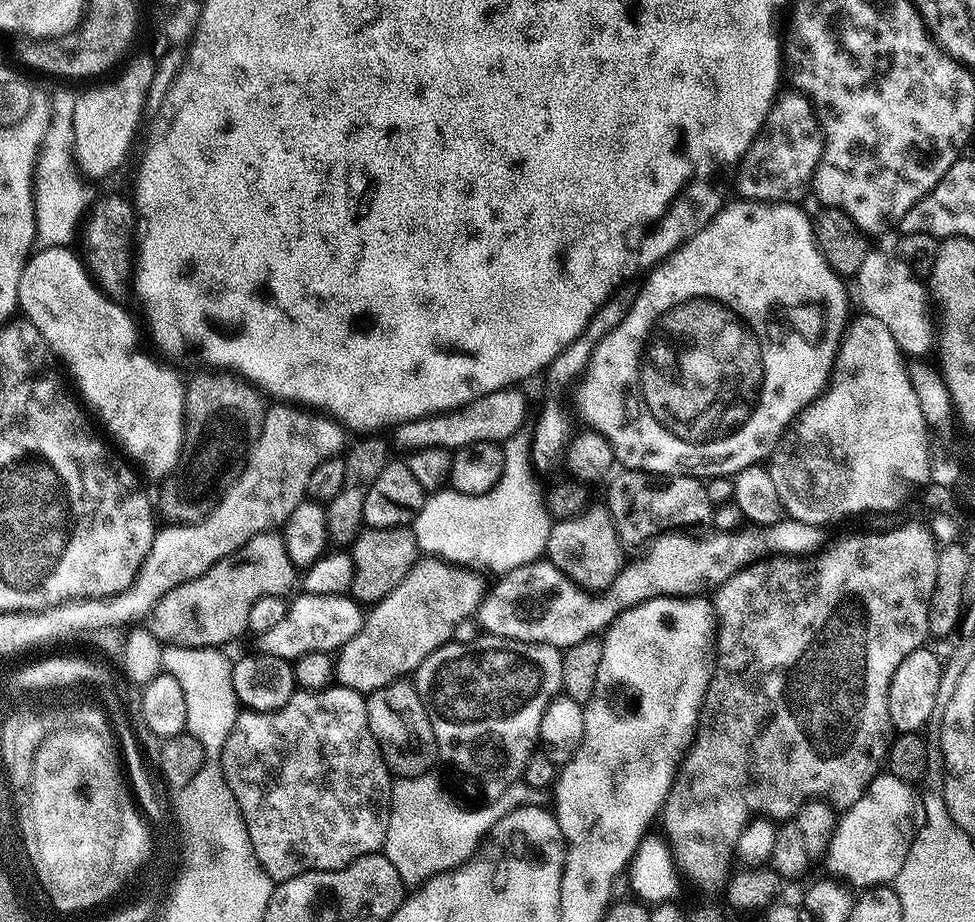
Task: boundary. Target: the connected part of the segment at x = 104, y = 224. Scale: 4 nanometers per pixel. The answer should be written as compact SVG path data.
M108 194L94 202L89 205L80 228L80 257L100 291L112 301L123 303L127 294L130 294L135 207L129 199L127 201L118 194Z

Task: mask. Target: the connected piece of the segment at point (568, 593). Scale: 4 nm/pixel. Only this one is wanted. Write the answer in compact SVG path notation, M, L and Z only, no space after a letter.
M781 518L778 521L773 522L773 524L762 524L759 526L741 526L735 531L717 531L712 530L709 536L696 536L700 534L689 534L684 530L673 530L670 532L665 532L663 536L657 536L655 540L651 541L639 553L641 554L637 560L629 559L625 563L624 567L621 568L620 572L614 578L614 582L606 589L603 589L599 594L593 594L589 589L582 588L580 585L575 584L565 572L558 570L558 566L554 566L547 558L541 558L530 562L529 564L523 564L518 566L514 570L503 573L499 577L500 580L496 585L489 587L484 595L484 599L480 601L480 607L478 609L478 621L479 627L483 629L485 633L489 636L501 636L507 640L521 640L522 642L530 642L531 644L549 644L555 648L565 650L574 646L576 643L580 643L583 640L591 640L597 634L603 633L607 629L609 624L612 624L616 619L621 616L626 610L630 610L634 606L638 606L642 602L646 602L650 598L658 598L659 596L698 596L701 594L711 593L713 590L720 587L721 584L727 582L730 577L736 573L741 572L748 564L755 564L757 560L762 560L770 556L803 556L805 554L812 554L821 547L820 544L820 533L821 529L814 525L804 525L800 521L791 520L789 518Z

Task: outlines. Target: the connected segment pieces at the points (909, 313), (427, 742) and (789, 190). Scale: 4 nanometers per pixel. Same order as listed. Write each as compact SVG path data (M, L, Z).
M869 250L862 258L862 264L858 266L854 277L856 292L860 295L861 306L864 307L861 309L867 315L878 318L878 322L882 322L882 326L886 326L886 330L890 330L890 334L894 334L894 342L900 347L901 352L916 358L924 358L927 357L927 352L931 353L934 348L934 322L930 317L930 296L921 277L917 276L907 264L895 263L891 264L882 253L876 252L876 250Z
M408 678L396 680L367 693L366 699L370 734L374 734L382 758L388 764L393 777L429 775L435 769L432 767L438 764L436 739L422 698L416 692L415 683Z
M795 90L781 91L768 111L767 119L735 169L737 197L791 204L809 195L812 175L820 161L824 136L816 121L811 100Z

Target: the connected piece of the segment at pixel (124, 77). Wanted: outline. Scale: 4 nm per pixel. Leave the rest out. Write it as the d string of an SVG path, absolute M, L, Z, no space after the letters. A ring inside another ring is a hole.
M132 64L117 80L109 84L100 84L97 88L88 88L84 93L80 92L74 102L74 150L75 159L79 170L87 177L108 176L120 168L120 163L128 156L132 148L132 139L136 136L136 127L144 116L144 107L149 107L148 91L150 90L151 78L153 76L153 65Z

